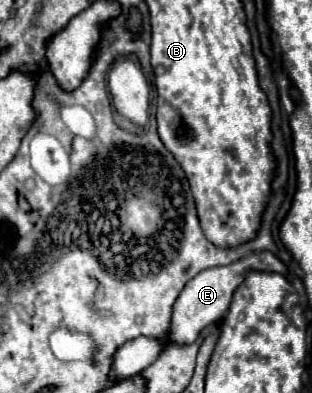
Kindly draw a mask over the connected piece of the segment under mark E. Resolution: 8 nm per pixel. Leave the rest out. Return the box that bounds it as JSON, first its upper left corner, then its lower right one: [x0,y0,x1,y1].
[167,252,287,344]

